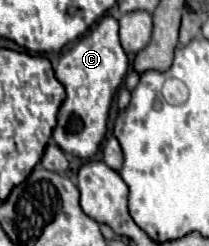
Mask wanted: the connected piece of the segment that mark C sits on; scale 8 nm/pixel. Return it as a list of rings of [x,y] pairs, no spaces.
[[[104,16],[86,36],[82,36],[66,54],[60,56],[56,78],[66,88],[66,100],[58,110],[58,124],[52,132],[56,144],[78,158],[88,160],[96,154],[104,134],[112,96],[128,70],[128,56],[120,46],[118,20]]]

